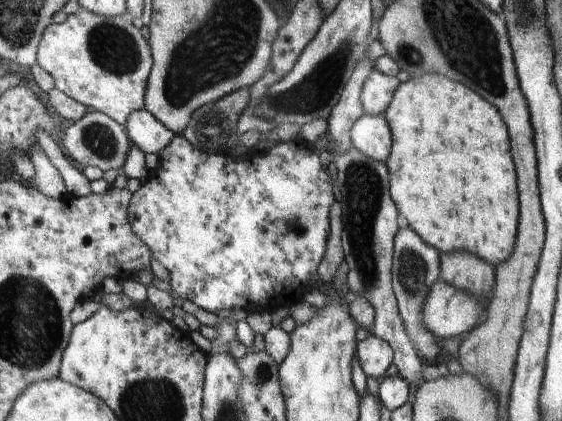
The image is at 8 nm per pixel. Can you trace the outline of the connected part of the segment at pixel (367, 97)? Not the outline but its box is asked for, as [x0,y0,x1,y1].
[361,70,400,116]

